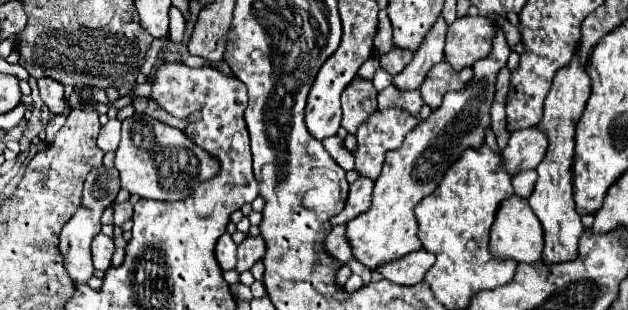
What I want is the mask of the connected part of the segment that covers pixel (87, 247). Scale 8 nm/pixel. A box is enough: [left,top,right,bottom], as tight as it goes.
[59,165,119,285]

